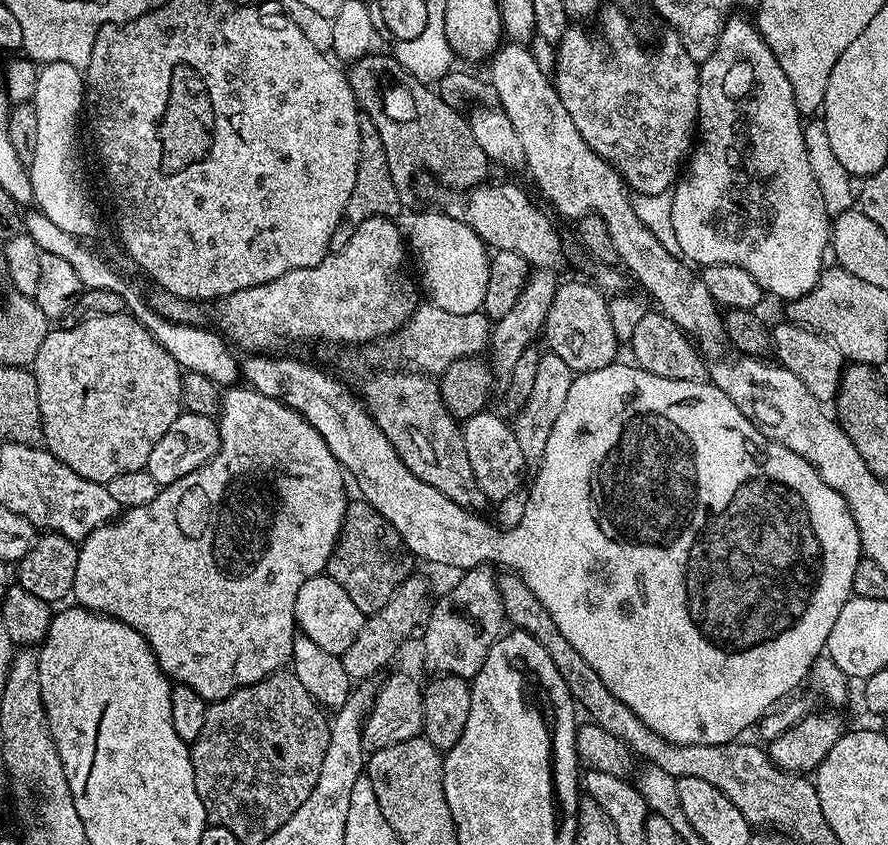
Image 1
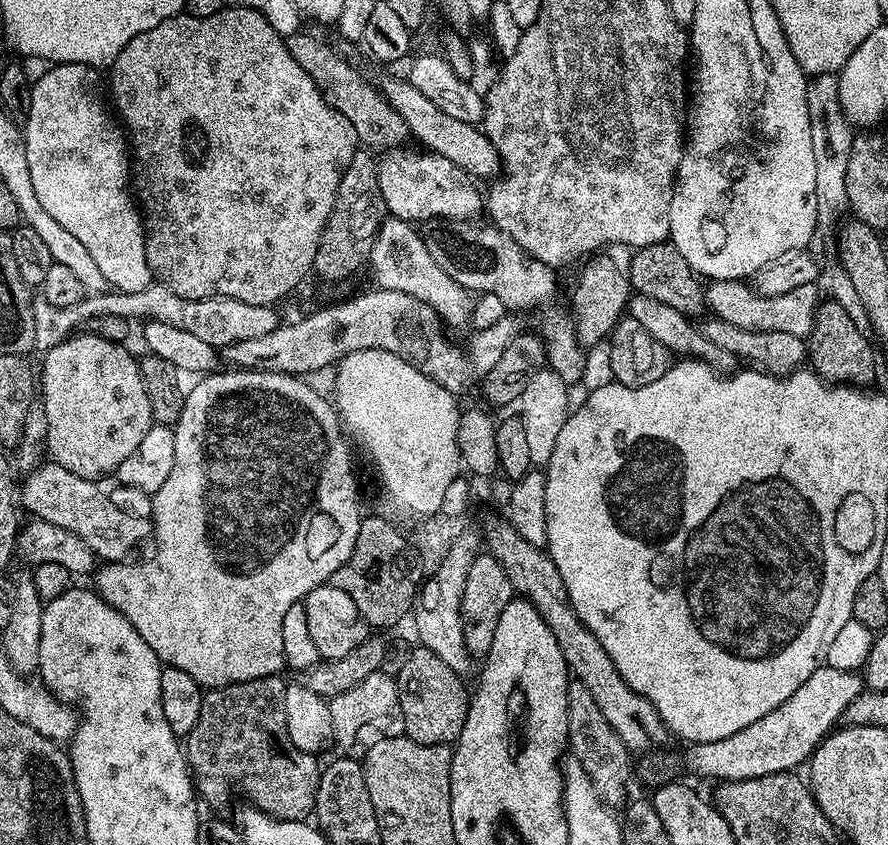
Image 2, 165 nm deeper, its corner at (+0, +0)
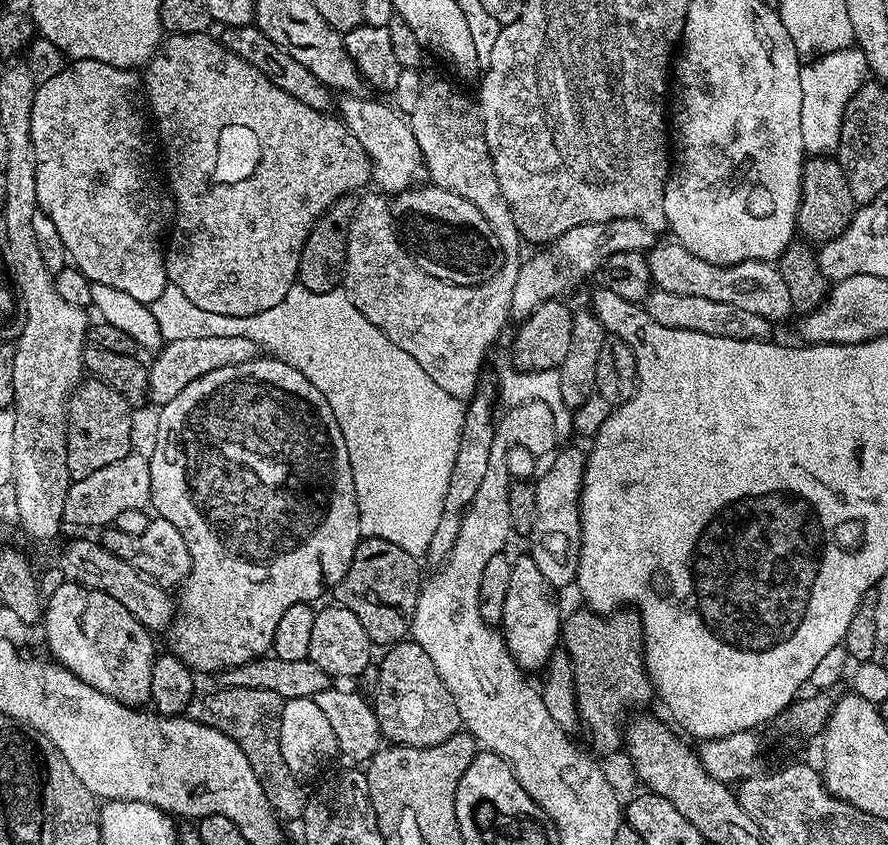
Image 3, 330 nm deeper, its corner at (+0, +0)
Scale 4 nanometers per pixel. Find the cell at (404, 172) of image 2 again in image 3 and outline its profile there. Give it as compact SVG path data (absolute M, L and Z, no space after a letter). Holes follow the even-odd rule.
M344 94L339 97L339 119L362 142L362 150L372 163L372 180L379 191L384 194L395 194L413 187L420 176L420 163L425 153L418 146L418 138L414 138L411 123L391 103L383 104L380 100L367 100L364 94Z

